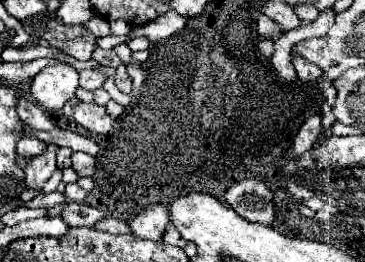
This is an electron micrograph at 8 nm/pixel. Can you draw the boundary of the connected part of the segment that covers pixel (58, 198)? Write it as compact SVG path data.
M50 192L48 194L37 194L33 199L26 202L26 204L20 204L20 206L26 206L26 208L46 208L46 210L50 210L50 208L54 208L54 206L60 206L60 204L64 204L66 202L66 198L64 198L64 194L62 192Z

